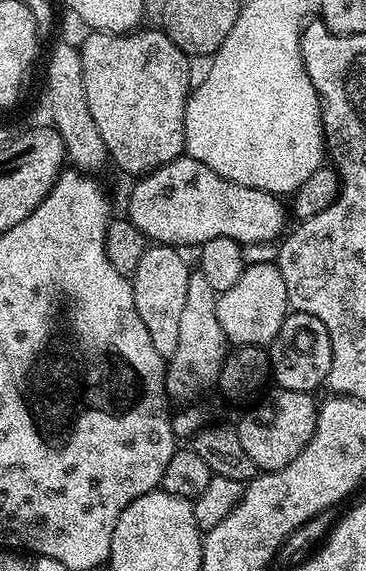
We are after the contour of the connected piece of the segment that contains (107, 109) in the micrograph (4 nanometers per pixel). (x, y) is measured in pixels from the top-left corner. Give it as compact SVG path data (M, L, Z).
M138 28L132 33L89 31L86 32L85 42L79 45L82 59L83 84L86 87L87 93L87 104L90 108L92 118L95 119L99 133L103 137L103 143L106 144L108 160L112 164L117 164L123 172L133 173L132 175L154 173L159 167L171 163L176 157L182 156L185 153L185 104L189 102L189 94L191 92L191 81L189 85L189 65L191 65L191 58L183 51L179 51L179 47L175 47L175 43L171 43L169 36L160 28L145 28Z

